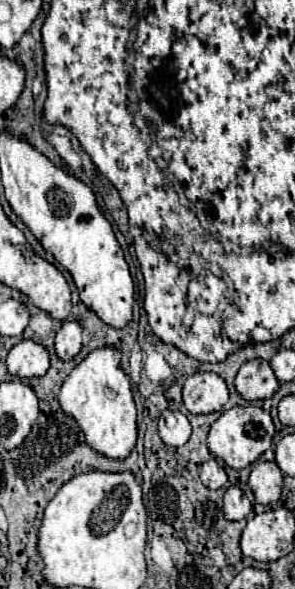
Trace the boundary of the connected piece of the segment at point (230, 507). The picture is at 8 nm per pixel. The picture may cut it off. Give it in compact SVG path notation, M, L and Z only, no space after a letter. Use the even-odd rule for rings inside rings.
M228 487L228 491L224 493L224 517L228 517L230 521L240 521L248 517L250 511L252 503L244 495L244 491L240 487Z

